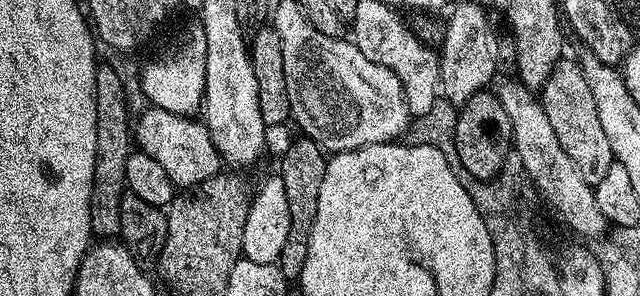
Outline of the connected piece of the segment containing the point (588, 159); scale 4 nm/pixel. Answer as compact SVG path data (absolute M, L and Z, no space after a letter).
M561 60L550 72L550 76L538 99L544 106L545 114L549 117L550 125L558 136L558 141L567 156L573 161L578 175L582 176L590 187L595 188L606 176L614 161L610 140L606 140L606 132L602 132L602 120L598 120L598 108L594 108L594 96L590 93L590 84L586 84L586 76L582 72L579 61Z

